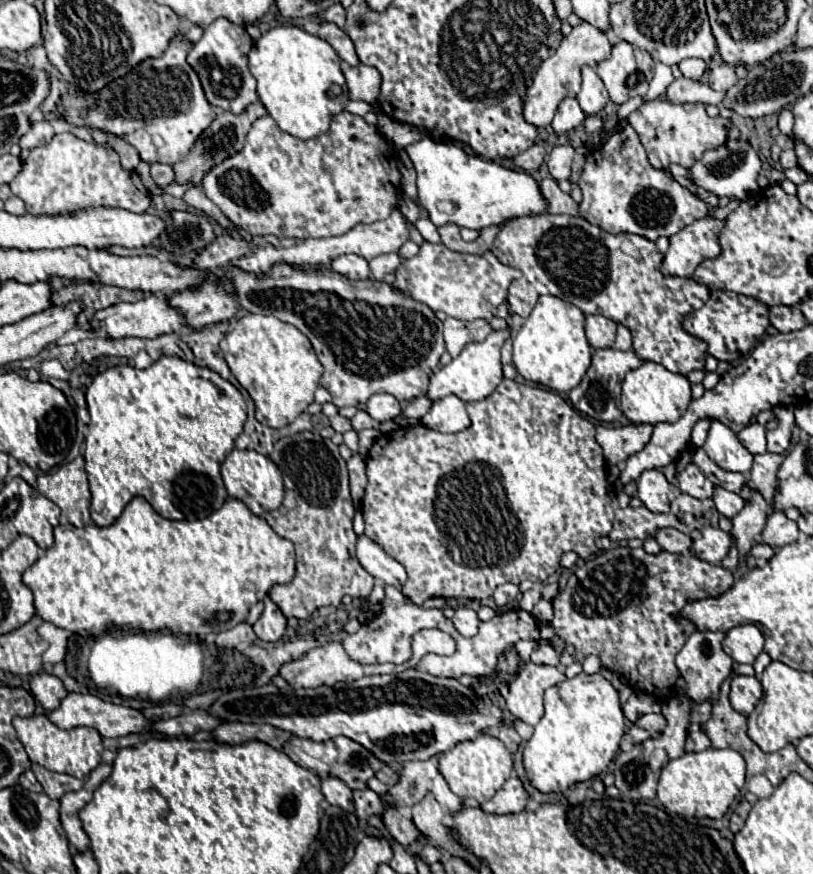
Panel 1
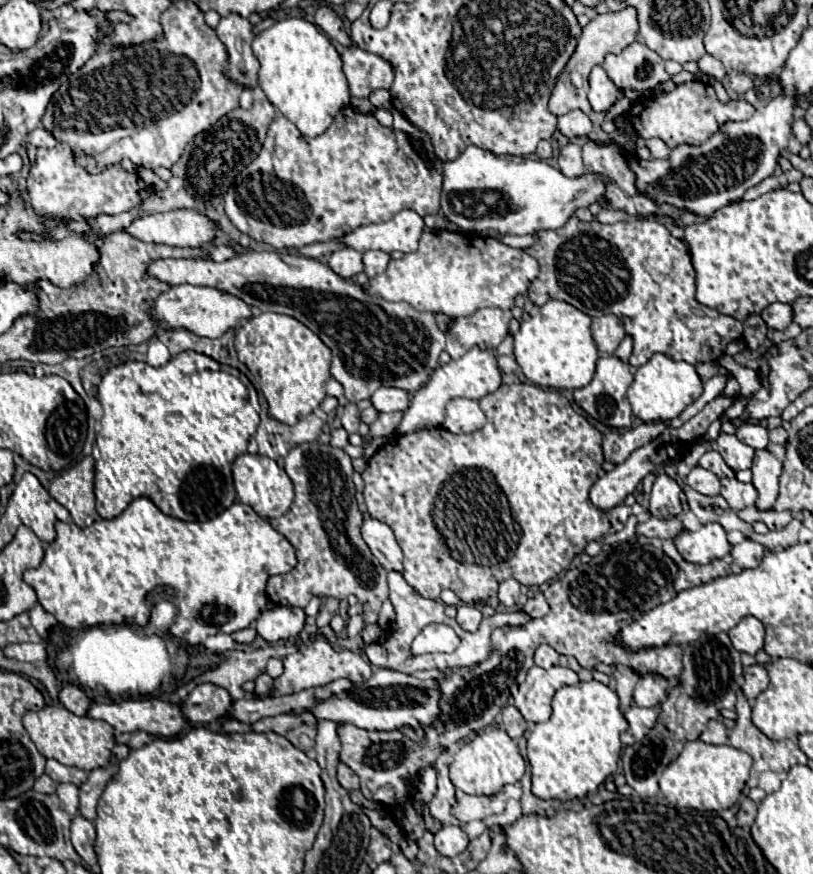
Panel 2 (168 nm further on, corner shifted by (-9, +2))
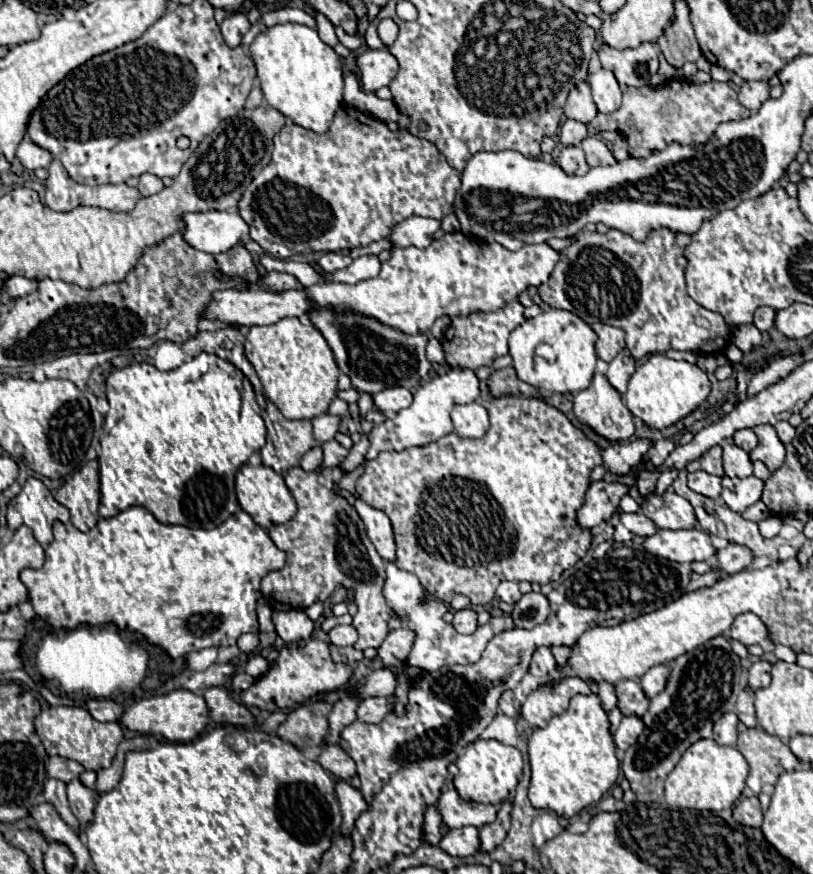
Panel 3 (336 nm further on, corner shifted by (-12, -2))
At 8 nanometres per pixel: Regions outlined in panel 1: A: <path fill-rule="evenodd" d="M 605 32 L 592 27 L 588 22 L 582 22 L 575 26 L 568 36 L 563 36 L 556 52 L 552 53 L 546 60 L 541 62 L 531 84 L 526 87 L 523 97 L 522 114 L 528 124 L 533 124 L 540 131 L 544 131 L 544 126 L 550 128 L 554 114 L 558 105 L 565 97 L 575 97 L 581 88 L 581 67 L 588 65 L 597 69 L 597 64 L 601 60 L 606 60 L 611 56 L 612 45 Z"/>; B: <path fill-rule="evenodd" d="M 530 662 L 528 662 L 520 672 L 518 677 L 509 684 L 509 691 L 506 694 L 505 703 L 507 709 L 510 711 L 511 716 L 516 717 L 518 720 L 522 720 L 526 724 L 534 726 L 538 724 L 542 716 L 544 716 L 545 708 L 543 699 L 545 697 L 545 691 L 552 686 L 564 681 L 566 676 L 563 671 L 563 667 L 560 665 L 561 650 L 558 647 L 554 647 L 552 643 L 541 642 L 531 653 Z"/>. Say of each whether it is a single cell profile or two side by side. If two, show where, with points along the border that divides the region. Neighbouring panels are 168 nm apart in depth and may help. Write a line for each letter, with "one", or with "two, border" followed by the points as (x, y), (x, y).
A: one
B: two, border (531, 661), (546, 664), (560, 667)

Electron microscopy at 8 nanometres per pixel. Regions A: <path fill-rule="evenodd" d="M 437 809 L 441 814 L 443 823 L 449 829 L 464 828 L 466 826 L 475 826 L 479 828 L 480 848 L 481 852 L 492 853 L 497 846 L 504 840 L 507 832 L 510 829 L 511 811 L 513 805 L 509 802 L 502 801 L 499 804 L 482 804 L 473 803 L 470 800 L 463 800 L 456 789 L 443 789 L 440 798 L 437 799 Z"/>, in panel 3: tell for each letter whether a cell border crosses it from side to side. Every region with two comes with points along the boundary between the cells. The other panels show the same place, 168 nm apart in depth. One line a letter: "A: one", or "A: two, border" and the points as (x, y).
A: two, border (501, 803), (493, 820), (479, 828)

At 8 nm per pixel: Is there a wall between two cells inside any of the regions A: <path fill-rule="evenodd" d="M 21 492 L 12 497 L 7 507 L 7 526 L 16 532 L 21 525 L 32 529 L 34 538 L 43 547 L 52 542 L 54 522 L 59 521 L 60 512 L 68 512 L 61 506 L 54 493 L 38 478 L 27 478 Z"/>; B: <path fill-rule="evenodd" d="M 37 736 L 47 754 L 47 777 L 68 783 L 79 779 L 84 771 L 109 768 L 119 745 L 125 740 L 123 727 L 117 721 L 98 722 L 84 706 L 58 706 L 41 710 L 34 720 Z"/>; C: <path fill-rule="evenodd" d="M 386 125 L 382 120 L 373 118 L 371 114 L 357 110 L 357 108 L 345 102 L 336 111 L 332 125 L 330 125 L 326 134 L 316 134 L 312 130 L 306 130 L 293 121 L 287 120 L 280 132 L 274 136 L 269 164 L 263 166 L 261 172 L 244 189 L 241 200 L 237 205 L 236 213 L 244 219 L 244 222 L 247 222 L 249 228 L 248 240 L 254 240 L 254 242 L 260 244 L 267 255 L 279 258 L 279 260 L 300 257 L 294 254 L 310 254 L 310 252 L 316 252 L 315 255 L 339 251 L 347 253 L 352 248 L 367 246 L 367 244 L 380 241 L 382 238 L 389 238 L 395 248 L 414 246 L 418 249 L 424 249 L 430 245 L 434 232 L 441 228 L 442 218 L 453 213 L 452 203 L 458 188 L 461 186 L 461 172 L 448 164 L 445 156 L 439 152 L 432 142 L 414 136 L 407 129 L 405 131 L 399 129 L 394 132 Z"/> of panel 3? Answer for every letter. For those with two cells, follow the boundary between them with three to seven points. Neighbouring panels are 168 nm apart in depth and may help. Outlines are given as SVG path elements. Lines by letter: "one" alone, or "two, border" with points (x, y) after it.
A: one
B: two, border (48, 758), (51, 755), (59, 755), (73, 759), (85, 770)
C: two, border (440, 221), (432, 217), (412, 214), (398, 221), (389, 230), (388, 237)

